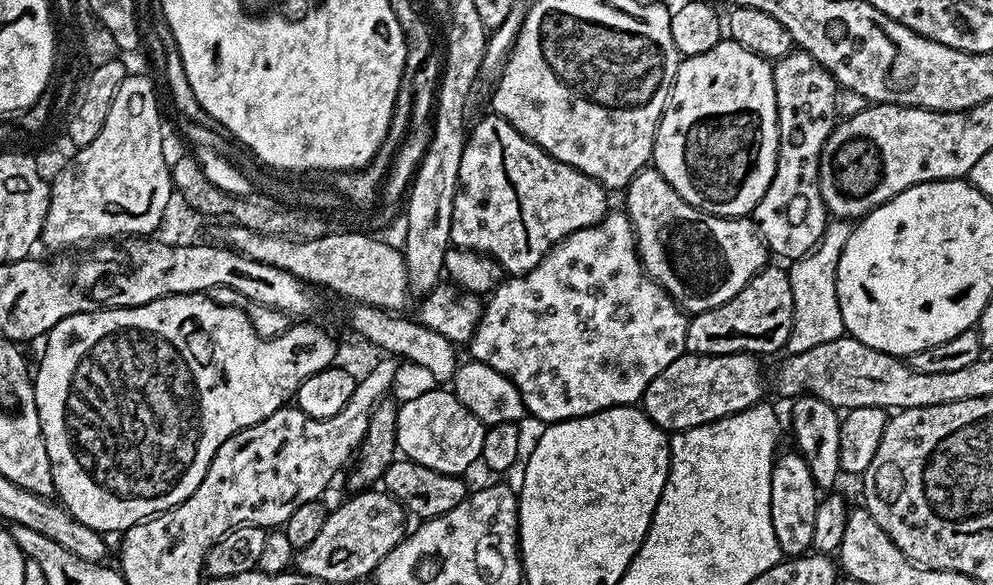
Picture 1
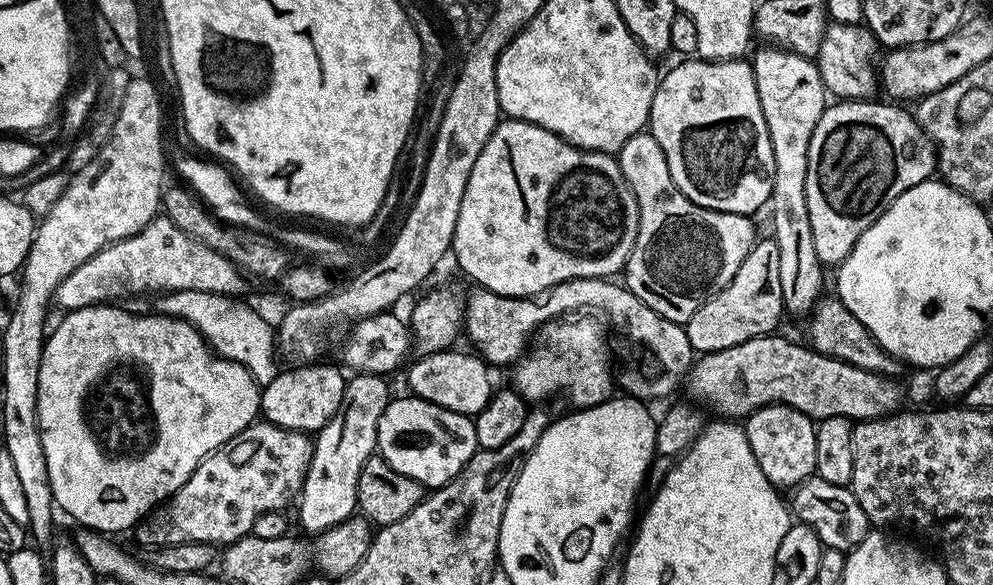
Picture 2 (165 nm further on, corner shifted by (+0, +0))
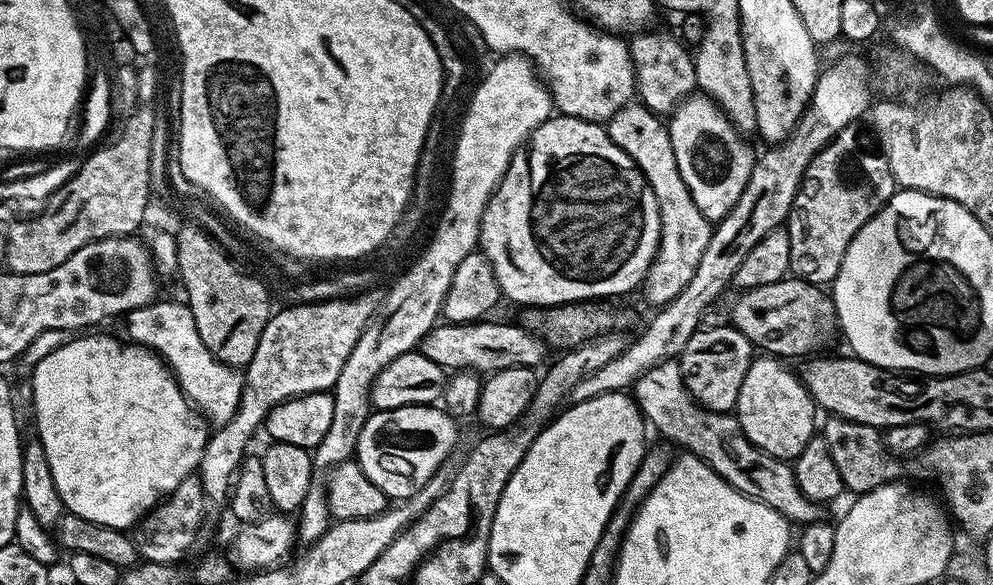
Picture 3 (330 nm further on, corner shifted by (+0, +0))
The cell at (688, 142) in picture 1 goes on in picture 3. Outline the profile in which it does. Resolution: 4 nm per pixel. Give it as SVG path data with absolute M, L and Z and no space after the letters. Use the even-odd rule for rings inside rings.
M693 94L681 102L671 113L667 126L682 182L686 182L704 217L719 222L723 216L730 214L734 202L742 198L746 182L750 182L754 151L744 141L747 139L737 132L728 117L721 112L720 107L703 94Z

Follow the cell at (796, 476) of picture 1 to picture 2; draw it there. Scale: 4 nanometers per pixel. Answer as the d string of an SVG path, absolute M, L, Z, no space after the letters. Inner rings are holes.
M767 404L747 417L742 427L758 466L762 466L762 474L777 490L791 490L815 473L816 424L806 414L785 404Z

